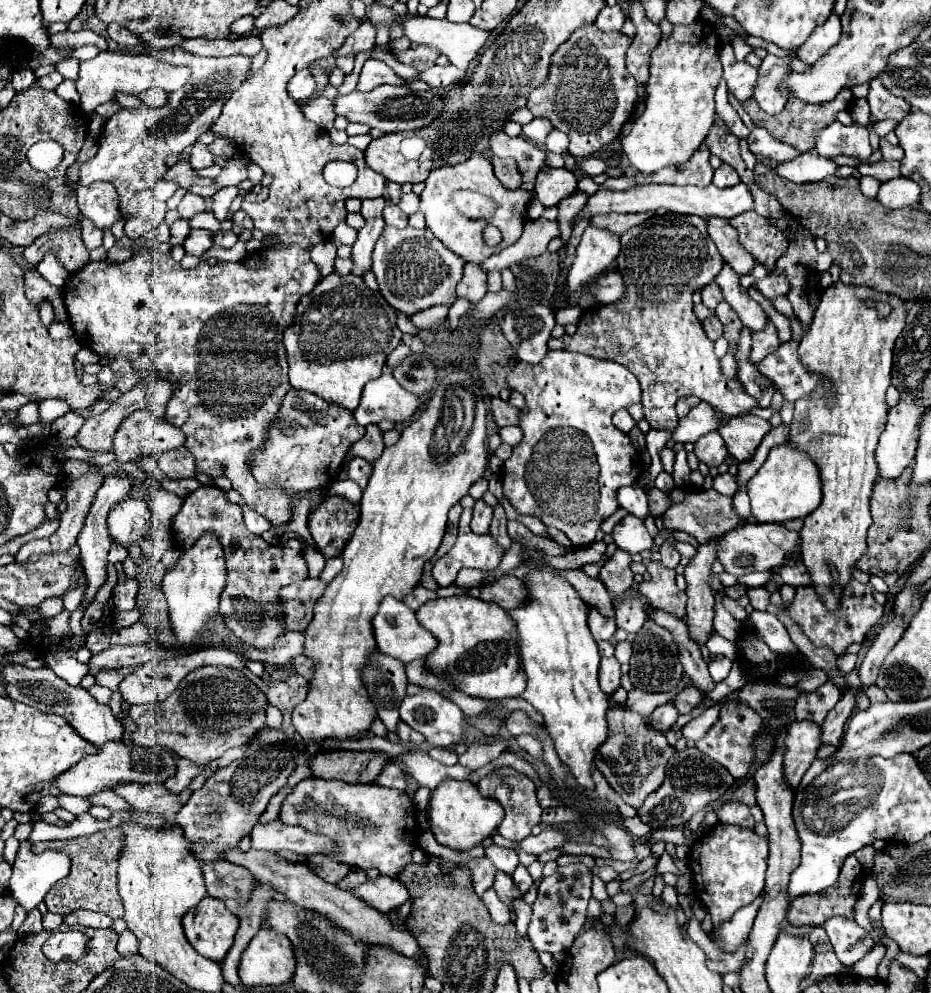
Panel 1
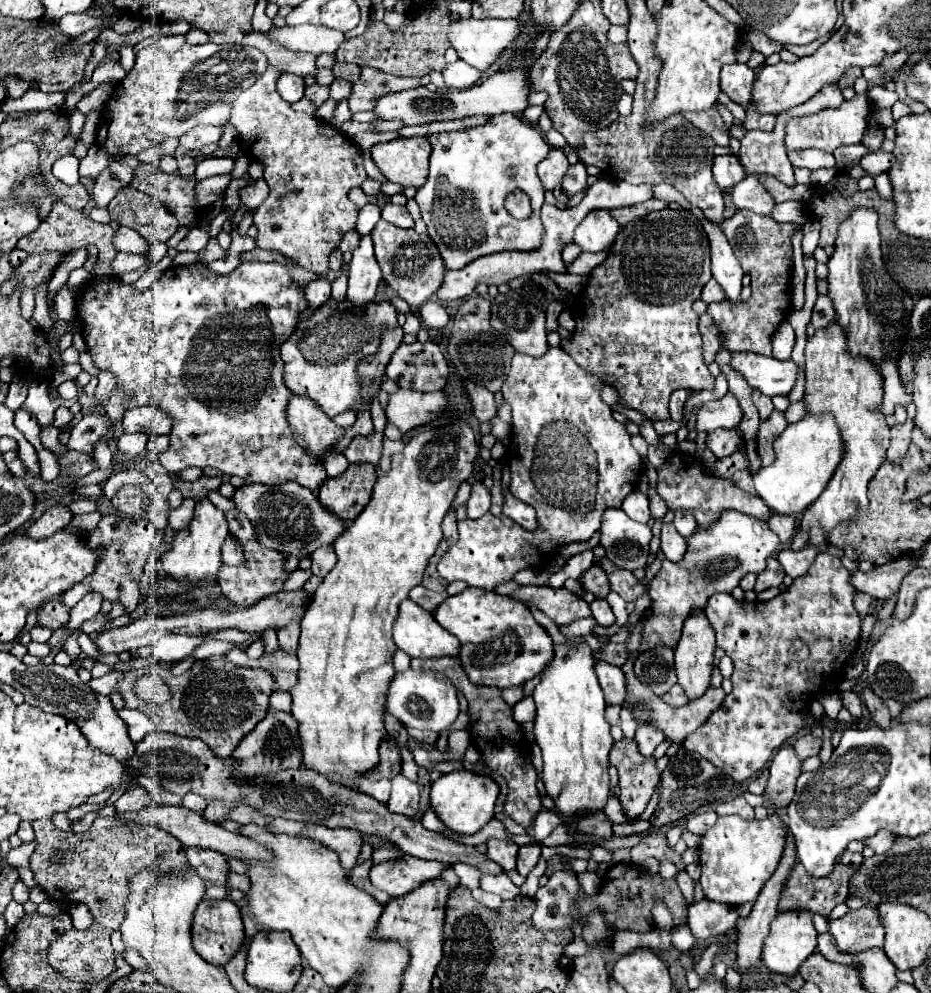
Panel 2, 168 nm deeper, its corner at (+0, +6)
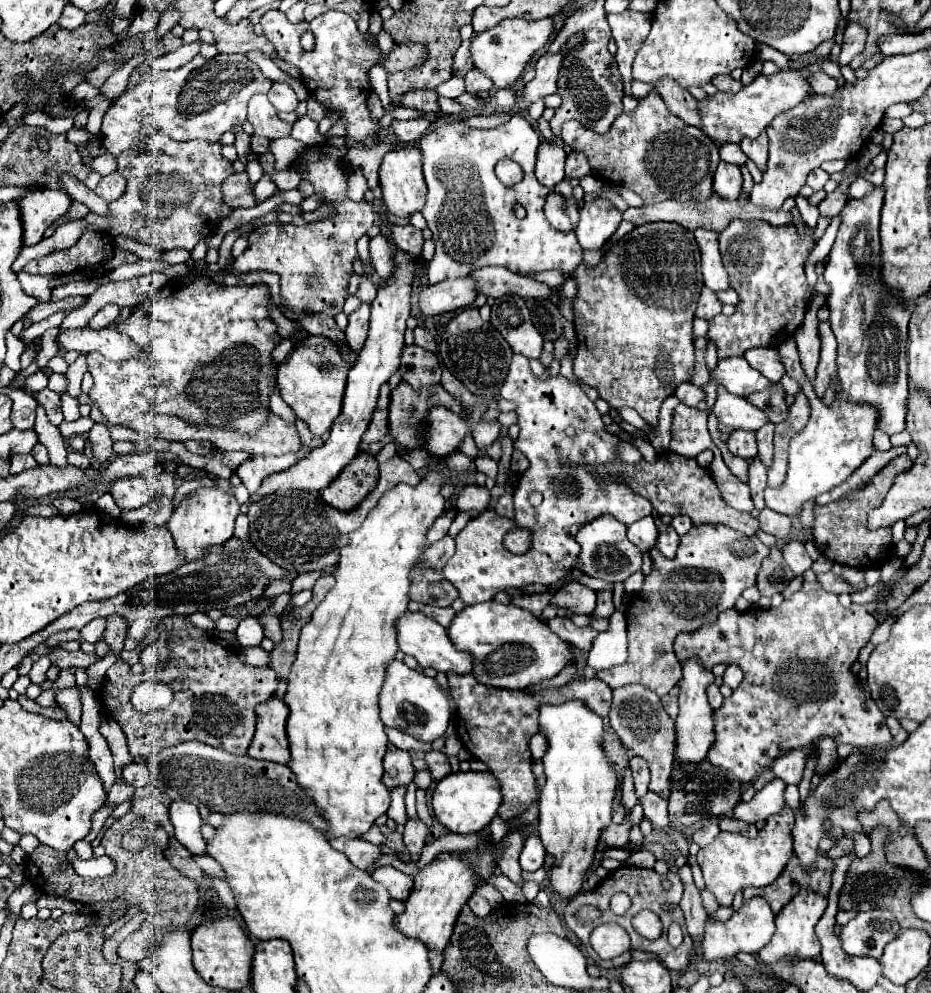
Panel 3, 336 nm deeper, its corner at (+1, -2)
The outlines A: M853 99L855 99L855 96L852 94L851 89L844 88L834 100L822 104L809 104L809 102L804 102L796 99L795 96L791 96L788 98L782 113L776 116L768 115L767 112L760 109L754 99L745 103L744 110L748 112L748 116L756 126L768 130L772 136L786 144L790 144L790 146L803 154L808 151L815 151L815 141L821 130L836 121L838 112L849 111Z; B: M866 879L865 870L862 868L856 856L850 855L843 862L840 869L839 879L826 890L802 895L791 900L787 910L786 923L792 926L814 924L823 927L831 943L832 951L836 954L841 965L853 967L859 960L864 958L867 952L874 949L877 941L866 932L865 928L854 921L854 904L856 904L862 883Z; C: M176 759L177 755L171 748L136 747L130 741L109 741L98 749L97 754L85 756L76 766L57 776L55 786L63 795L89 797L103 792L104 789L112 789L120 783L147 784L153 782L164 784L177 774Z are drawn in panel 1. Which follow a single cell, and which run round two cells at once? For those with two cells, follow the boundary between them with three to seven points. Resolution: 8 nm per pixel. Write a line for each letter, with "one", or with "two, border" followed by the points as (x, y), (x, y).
A: one
B: two, border (853, 919), (842, 915), (834, 915), (828, 918), (823, 923), (823, 926)
C: one

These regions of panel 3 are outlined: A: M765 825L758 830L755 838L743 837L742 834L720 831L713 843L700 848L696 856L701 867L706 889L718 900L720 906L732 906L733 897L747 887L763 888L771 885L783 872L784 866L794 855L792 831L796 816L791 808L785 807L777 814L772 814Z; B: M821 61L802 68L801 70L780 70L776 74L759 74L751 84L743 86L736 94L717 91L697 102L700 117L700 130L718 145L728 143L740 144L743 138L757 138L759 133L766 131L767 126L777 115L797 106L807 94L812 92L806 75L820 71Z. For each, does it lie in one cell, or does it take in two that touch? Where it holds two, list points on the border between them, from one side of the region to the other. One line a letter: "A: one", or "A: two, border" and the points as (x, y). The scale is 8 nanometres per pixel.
A: one
B: one

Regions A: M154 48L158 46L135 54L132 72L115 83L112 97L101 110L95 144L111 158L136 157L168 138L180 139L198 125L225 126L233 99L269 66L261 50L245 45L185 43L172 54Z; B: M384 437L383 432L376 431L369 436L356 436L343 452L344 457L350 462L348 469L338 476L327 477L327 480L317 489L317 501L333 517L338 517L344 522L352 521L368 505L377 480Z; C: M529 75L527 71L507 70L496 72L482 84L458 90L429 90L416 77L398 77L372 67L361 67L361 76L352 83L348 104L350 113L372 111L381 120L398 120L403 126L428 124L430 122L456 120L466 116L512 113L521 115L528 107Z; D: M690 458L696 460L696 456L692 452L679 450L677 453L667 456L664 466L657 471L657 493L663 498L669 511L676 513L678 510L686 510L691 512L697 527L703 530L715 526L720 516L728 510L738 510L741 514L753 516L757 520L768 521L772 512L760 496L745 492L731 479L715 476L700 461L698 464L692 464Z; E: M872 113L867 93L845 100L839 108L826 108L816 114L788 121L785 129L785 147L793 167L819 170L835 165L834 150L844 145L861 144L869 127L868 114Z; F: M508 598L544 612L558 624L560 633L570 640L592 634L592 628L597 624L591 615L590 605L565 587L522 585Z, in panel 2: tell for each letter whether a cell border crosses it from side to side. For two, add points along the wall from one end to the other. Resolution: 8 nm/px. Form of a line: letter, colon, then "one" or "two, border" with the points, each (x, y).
A: one
B: two, border (350, 465), (370, 464), (377, 470)
C: two, border (421, 85), (379, 94), (372, 99), (371, 110)
D: one
E: two, border (787, 152), (813, 147), (832, 153)
F: two, border (590, 615), (579, 617), (569, 623), (563, 623), (558, 626)

